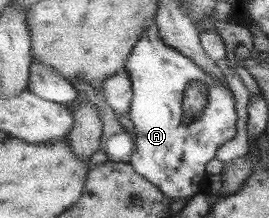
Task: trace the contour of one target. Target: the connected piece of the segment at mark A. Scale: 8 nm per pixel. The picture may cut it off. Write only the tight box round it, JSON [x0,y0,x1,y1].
[125,18,238,200]

